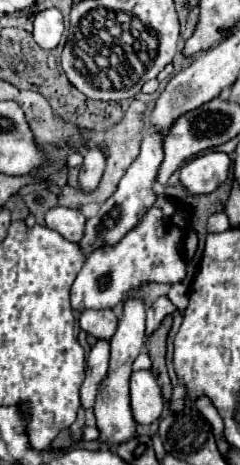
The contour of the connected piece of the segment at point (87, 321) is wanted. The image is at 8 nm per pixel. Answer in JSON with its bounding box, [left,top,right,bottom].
[79,309,117,339]

